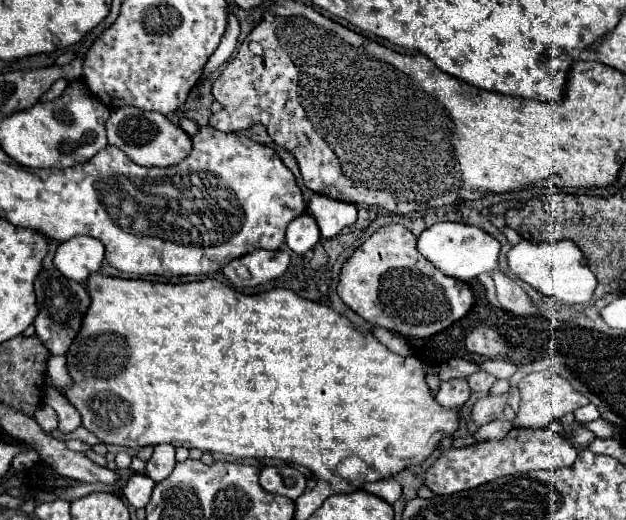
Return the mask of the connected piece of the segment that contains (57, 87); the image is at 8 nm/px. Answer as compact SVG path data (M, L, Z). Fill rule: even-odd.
M65 79L57 80L52 87L41 97L41 101L53 101L66 89L68 82Z

